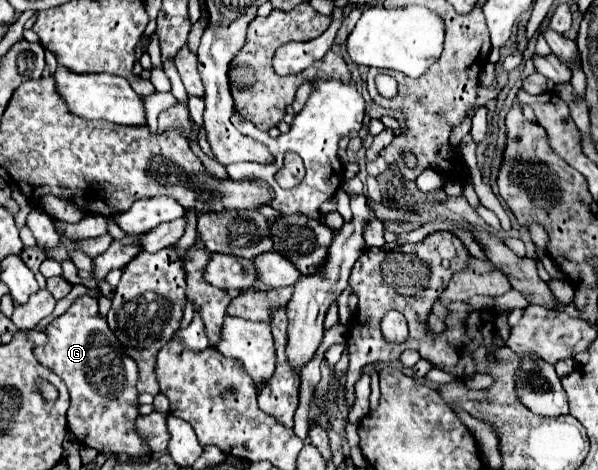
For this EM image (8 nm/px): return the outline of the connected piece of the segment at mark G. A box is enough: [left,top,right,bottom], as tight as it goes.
[34,298,150,454]

